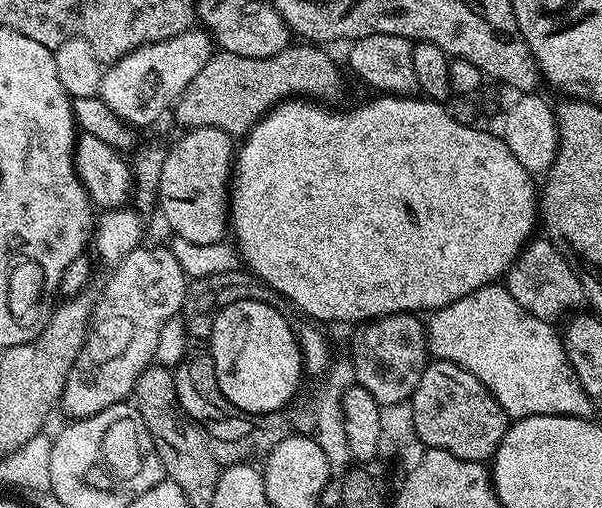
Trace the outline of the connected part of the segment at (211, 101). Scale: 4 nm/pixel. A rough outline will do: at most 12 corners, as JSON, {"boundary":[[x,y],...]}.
{"boundary":[[306,41],[220,50],[173,108],[184,128],[247,132],[277,104],[334,104],[343,75]]}

